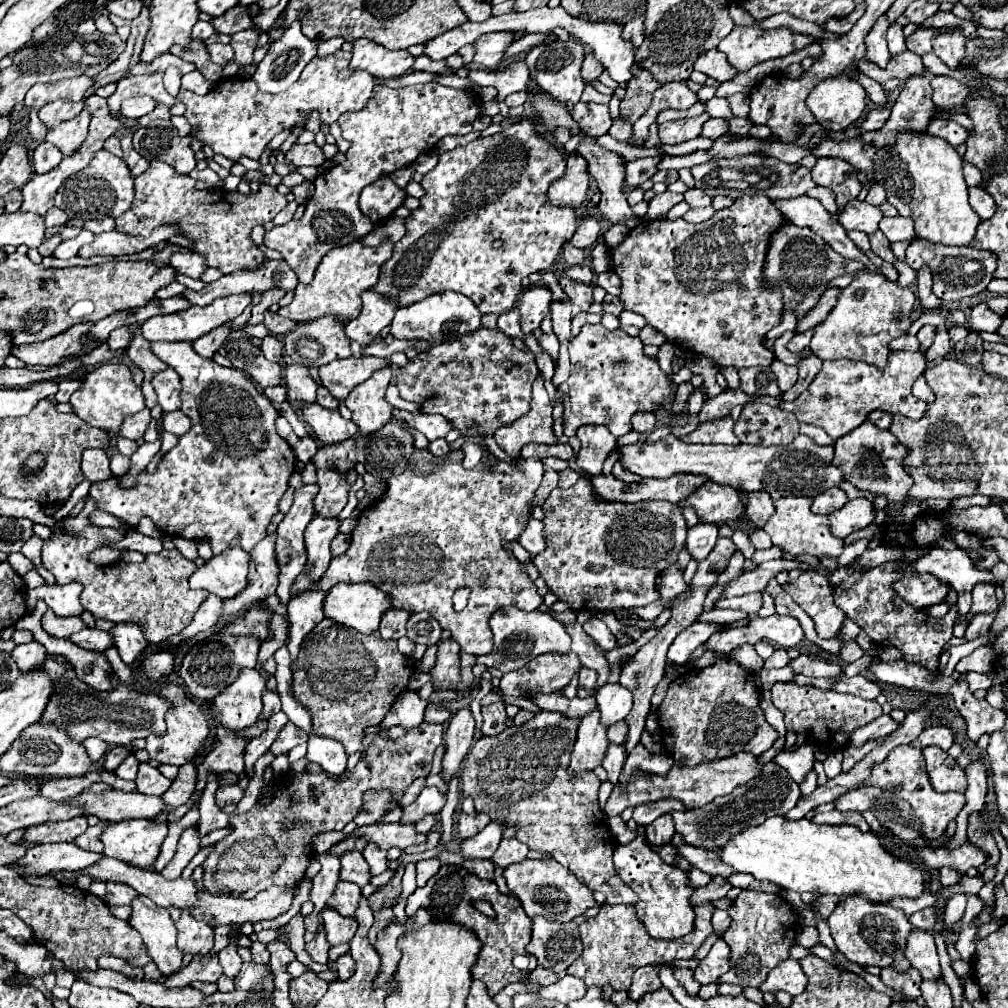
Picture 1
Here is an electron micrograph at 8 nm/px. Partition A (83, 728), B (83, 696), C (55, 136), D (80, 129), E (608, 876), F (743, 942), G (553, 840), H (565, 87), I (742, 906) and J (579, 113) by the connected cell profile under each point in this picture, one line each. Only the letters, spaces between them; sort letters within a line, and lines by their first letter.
A B
C D
E G
F I
H
J

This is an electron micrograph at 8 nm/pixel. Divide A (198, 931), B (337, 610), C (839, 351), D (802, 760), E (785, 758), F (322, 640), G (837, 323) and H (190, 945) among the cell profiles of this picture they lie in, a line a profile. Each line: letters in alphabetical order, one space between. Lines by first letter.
A H
B
C G
D E
F

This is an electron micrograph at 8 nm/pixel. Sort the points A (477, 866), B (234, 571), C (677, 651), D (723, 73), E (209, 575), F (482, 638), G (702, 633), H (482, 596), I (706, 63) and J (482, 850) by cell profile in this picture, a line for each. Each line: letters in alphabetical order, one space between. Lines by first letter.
A
B E
C G
D I
F H
J

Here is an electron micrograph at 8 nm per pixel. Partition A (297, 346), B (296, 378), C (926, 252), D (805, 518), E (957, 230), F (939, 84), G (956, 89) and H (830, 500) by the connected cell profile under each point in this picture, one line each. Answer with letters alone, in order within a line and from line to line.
A
B
C
D
E
F G
H

